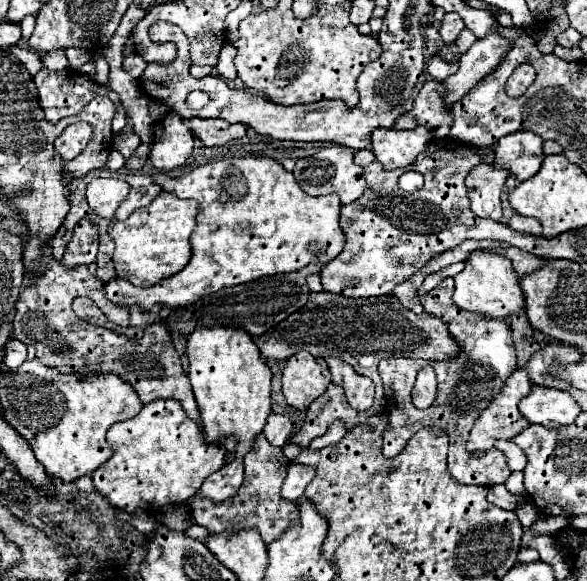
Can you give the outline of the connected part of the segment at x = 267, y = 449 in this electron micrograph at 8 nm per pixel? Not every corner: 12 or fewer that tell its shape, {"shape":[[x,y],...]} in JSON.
{"shape":[[256,435],[238,495],[190,501],[196,523],[258,529],[270,545],[294,521],[282,501],[288,459]]}

